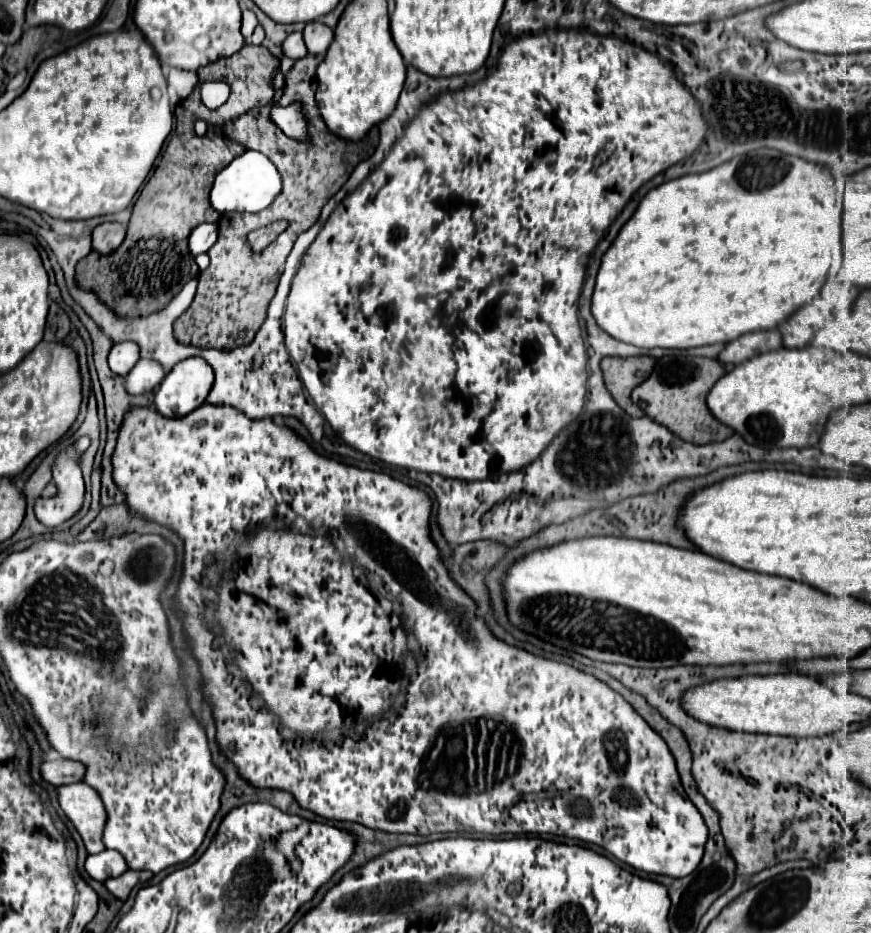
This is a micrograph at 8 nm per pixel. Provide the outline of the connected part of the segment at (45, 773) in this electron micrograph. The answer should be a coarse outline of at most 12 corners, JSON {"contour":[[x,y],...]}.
{"contour":[[46,761],[42,777],[52,785],[78,783],[86,775],[80,761]]}

